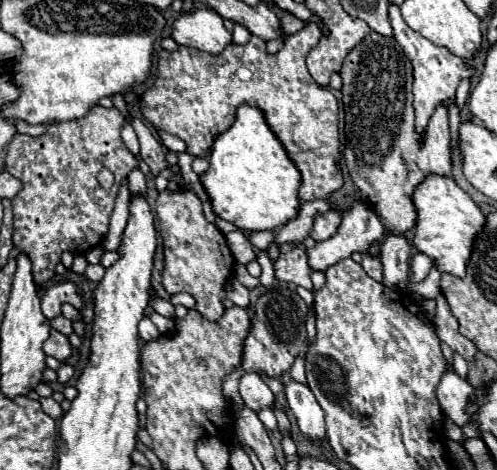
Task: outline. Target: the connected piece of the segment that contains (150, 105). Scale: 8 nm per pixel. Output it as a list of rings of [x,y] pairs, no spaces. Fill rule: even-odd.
[[[307,25],[297,35],[287,37],[285,47],[271,55],[267,53],[265,41],[251,37],[245,45],[231,43],[219,55],[211,55],[191,47],[179,47],[177,51],[161,51],[157,59],[155,83],[141,97],[141,111],[145,119],[161,131],[177,135],[187,143],[187,153],[193,157],[207,157],[205,151],[211,149],[211,143],[217,135],[227,131],[233,121],[233,113],[239,105],[257,107],[265,113],[265,123],[271,127],[275,137],[283,143],[289,159],[297,165],[301,173],[299,199],[327,199],[329,193],[343,185],[343,175],[339,169],[339,131],[337,131],[337,99],[329,87],[321,87],[307,71],[305,59],[309,51],[319,43],[321,31],[317,25]]]

